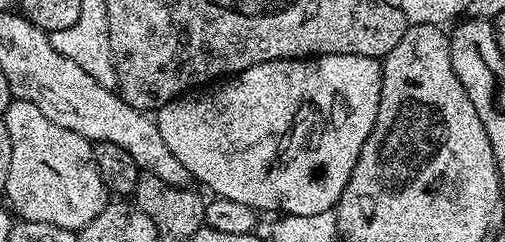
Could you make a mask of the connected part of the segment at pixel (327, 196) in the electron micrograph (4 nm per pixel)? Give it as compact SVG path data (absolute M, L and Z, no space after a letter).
M321 55L316 59L308 57L306 59L265 61L261 65L253 65L249 69L245 69L237 75L232 75L226 81L207 89L212 89L212 91L204 90L199 93L204 93L204 95L195 93L180 95L172 103L160 107L157 112L157 122L161 129L161 138L165 140L165 145L169 145L169 153L173 157L177 157L177 161L181 161L181 165L185 165L185 169L191 175L192 180L198 181L200 179L209 190L215 191L211 193L218 197L229 198L230 201L239 201L244 205L254 207L259 213L264 213L264 211L283 212L288 215L325 213L332 210L338 203L341 193L353 173L353 165L357 165L361 145L365 145L365 141L377 121L380 74L380 60L357 57L356 55Z

